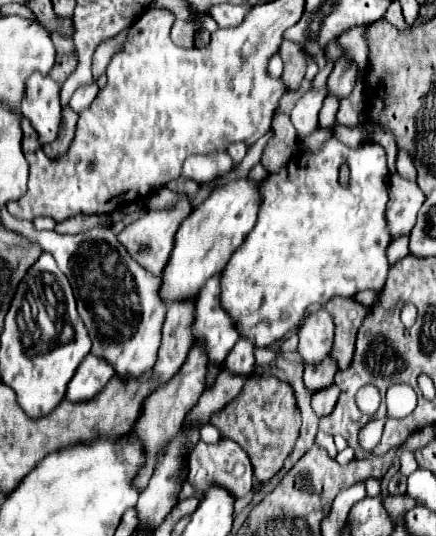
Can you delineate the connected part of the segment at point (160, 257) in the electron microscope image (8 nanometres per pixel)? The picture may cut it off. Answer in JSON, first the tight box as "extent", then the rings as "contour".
{"extent":[118,199,192,275],"contour":[[[186,199],[176,201],[170,209],[148,209],[138,221],[124,227],[124,231],[118,235],[118,241],[130,251],[130,255],[150,273],[160,275],[170,259],[172,247],[174,247],[174,235],[180,227],[180,223],[192,213],[192,207]]]}

